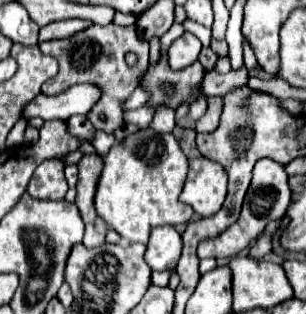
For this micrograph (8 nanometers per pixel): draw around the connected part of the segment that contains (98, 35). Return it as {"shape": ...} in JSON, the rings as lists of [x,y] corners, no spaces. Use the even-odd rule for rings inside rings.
{"shape":[[[116,24],[88,26],[86,30],[70,36],[70,38],[42,42],[40,50],[42,50],[42,54],[54,56],[58,60],[58,66],[60,66],[58,74],[52,80],[42,84],[42,94],[54,96],[54,94],[60,94],[62,90],[78,84],[78,82],[94,82],[102,90],[100,102],[88,114],[94,128],[108,130],[108,134],[112,134],[116,128],[120,128],[124,124],[122,100],[134,92],[134,88],[138,86],[138,78],[146,72],[146,66],[148,66],[148,42],[138,38],[136,26],[126,26],[126,28],[116,26]],[[128,52],[134,52],[138,56],[138,62],[134,66],[126,64]],[[102,114],[106,116],[106,120],[100,120]]]}

